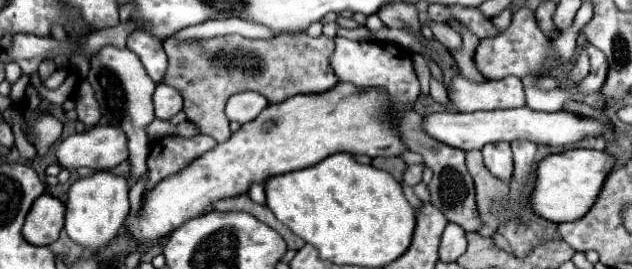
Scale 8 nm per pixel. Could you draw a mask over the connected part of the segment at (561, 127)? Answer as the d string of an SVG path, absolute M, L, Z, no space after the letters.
M518 107L518 109L504 109L504 111L428 113L422 119L422 131L432 139L446 143L454 149L474 151L474 149L482 149L486 143L514 141L514 139L528 139L534 143L548 143L548 145L568 145L582 137L600 137L604 133L604 125L596 119L578 117L568 111L544 113L544 111L532 111L530 107Z

